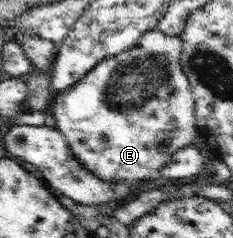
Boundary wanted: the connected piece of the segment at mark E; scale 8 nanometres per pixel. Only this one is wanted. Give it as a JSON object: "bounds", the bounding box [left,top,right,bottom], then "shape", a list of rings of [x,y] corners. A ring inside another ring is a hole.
{"bounds":[50,28,198,185],"shape":[[[157,28],[156,30],[146,32],[139,40],[139,43],[134,45],[134,48],[120,52],[120,54],[116,54],[112,58],[104,58],[102,62],[98,62],[90,72],[86,73],[84,78],[72,84],[72,87],[60,90],[57,96],[52,98],[50,112],[55,118],[56,128],[65,136],[71,152],[74,153],[78,162],[85,166],[86,170],[93,172],[98,178],[108,183],[128,183],[128,185],[134,185],[135,183],[140,183],[140,180],[152,180],[152,178],[158,177],[160,168],[170,160],[171,156],[174,156],[177,150],[190,145],[198,136],[195,98],[189,80],[180,64],[182,51],[183,46],[179,36],[170,36]]]}

